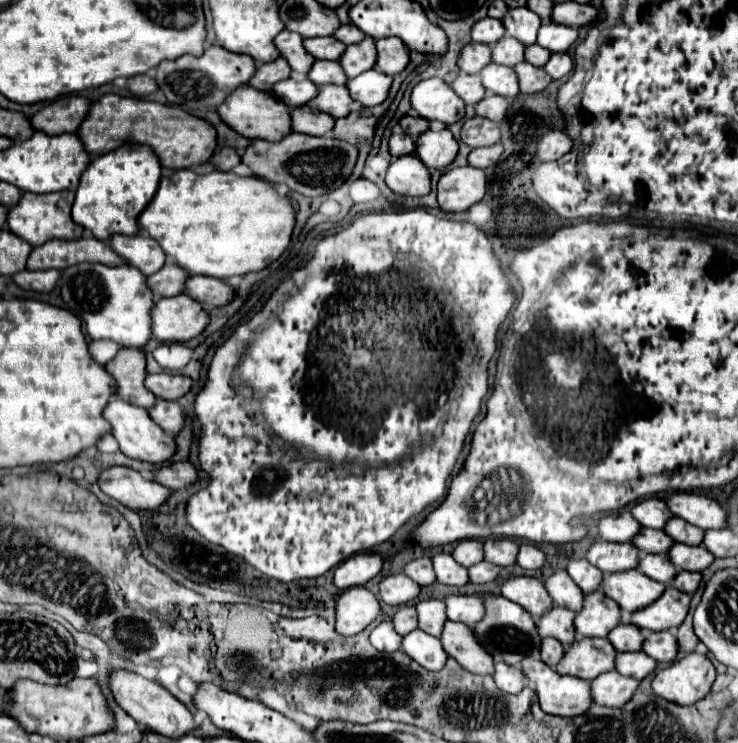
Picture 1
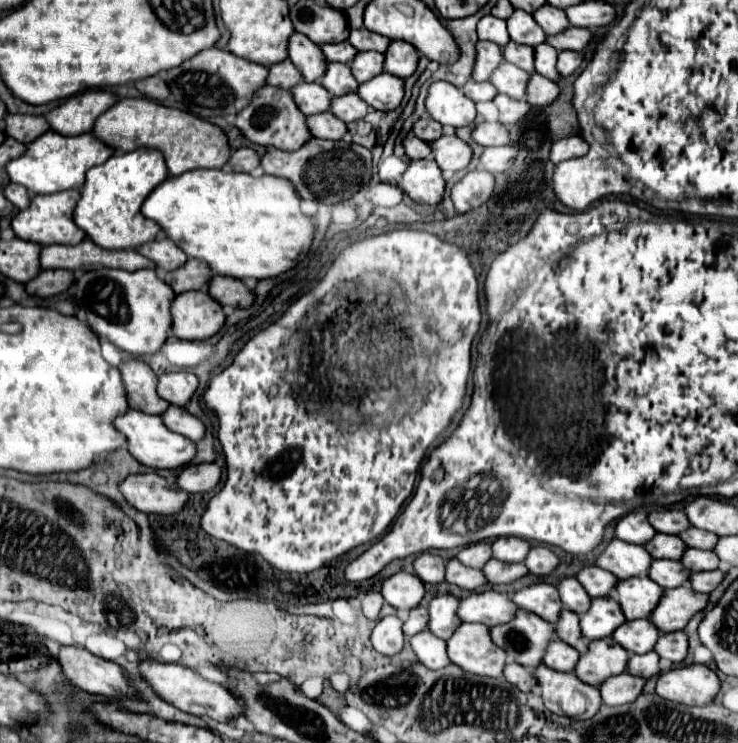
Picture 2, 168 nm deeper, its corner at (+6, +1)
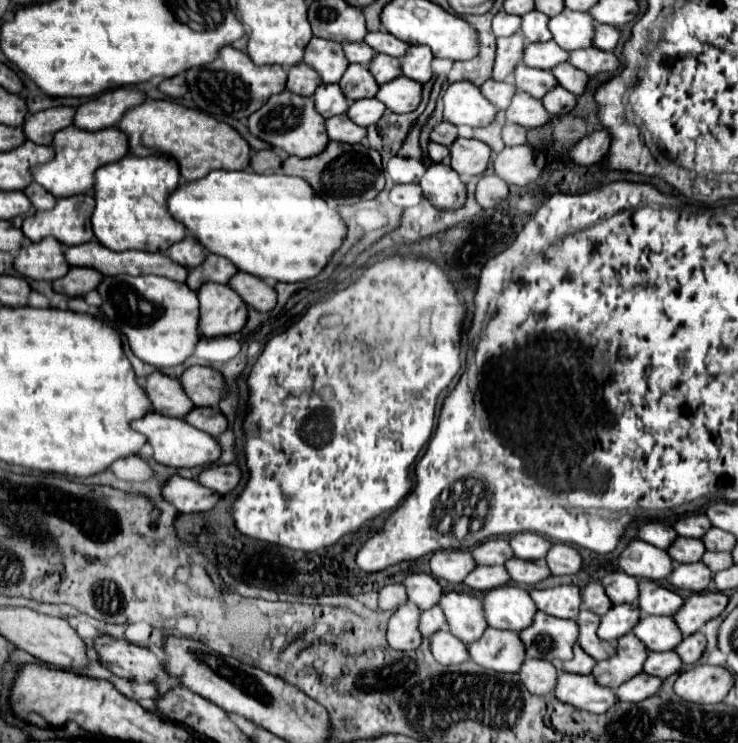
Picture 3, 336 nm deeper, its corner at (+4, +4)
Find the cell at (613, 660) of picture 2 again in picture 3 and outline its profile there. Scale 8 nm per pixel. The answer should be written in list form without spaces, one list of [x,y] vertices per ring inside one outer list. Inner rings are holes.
[[[626,634],[618,640],[618,654],[598,662],[592,674],[602,686],[616,690],[620,684],[628,682],[630,678],[642,672],[646,658],[646,646],[634,634]]]

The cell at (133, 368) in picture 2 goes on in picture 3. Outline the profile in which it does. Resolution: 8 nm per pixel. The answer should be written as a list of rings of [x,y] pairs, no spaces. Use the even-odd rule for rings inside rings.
[[[154,372],[146,378],[144,386],[154,412],[172,416],[172,418],[184,418],[192,408],[194,402],[186,396],[180,380],[170,378],[162,372]]]

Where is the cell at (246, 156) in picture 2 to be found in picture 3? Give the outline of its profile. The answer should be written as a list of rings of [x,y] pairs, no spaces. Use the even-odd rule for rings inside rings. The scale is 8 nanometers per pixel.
[[[274,150],[256,152],[256,154],[250,158],[250,168],[252,168],[256,174],[274,174],[280,166],[282,166],[282,160],[280,160],[280,156],[278,156]]]

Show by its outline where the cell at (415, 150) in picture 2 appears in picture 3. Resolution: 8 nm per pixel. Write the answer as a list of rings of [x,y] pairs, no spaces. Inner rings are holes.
[[[430,142],[428,150],[430,150],[432,162],[442,162],[442,160],[446,160],[448,154],[450,154],[450,150],[448,150],[446,146],[440,146],[440,144],[436,144],[436,142]]]

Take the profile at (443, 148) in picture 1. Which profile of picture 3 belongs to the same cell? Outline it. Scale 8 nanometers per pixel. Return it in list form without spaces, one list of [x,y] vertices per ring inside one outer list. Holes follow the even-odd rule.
[[[458,138],[456,144],[450,146],[450,166],[460,176],[478,176],[490,164],[492,150],[488,144],[480,140]]]

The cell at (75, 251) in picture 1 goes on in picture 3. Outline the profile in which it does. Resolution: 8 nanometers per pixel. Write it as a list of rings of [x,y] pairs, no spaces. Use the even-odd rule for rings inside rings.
[[[92,240],[80,246],[70,246],[66,248],[66,258],[70,262],[70,266],[88,266],[94,268],[106,276],[116,276],[116,274],[130,274],[130,276],[140,276],[140,274],[156,274],[156,276],[166,276],[170,280],[178,280],[178,282],[186,282],[188,278],[188,268],[182,268],[180,264],[176,264],[174,260],[170,260],[166,254],[162,252],[140,252],[140,250],[128,250],[128,252],[112,252],[106,246],[102,246],[100,242]]]

